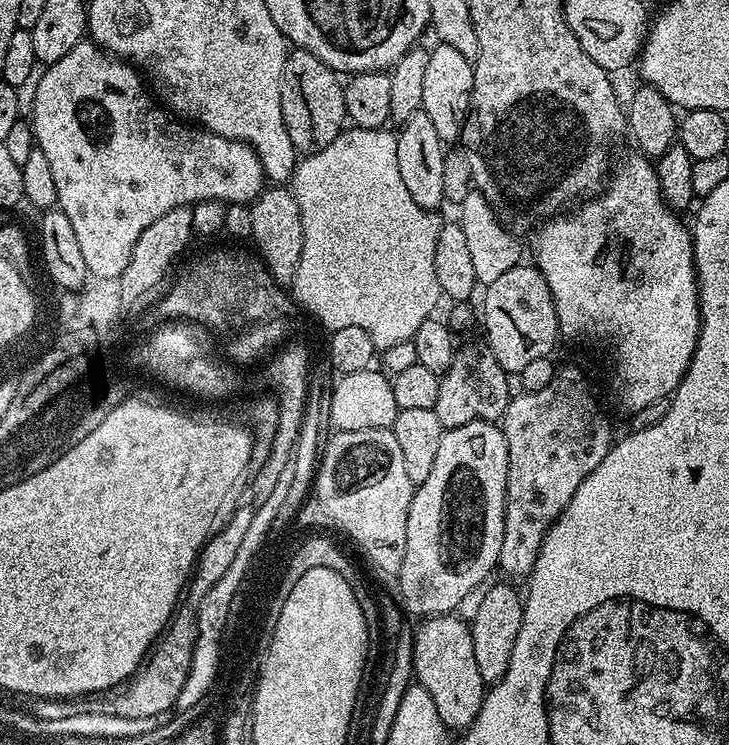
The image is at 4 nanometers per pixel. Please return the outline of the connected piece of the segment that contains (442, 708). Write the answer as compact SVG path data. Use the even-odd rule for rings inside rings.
M449 614L429 616L421 624L424 625L415 629L412 642L415 683L423 686L430 698L434 698L434 707L438 709L438 718L445 729L469 728L474 718L478 718L486 691L482 673L478 671L478 662L474 662L474 638L469 621L461 620L459 615Z

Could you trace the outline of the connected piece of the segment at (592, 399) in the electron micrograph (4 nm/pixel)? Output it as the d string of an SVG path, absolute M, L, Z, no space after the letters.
M557 367L550 386L537 392L521 391L520 396L513 395L508 409L502 417L502 427L508 447L508 477L506 478L506 514L504 515L504 537L500 551L499 571L508 576L527 578L532 572L538 550L550 526L566 510L574 490L582 486L584 479L606 458L612 449L614 435L612 424L606 413L600 409L596 396L592 393L592 384L580 368Z

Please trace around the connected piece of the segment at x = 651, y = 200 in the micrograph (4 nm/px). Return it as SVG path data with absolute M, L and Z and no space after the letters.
M643 154L635 155L630 157L625 164L620 164L617 168L615 165L611 169L610 175L603 185L602 195L599 197L601 200L597 204L581 203L579 206L573 207L567 214L561 215L557 220L549 218L543 221L531 233L531 235L533 234L533 258L531 257L531 259L534 261L534 267L546 278L546 286L550 286L550 294L554 298L554 306L558 314L560 336L564 338L569 336L572 340L585 340L588 344L597 344L598 347L605 348L612 355L612 360L616 363L616 368L620 371L621 376L620 400L628 407L629 413L642 410L642 406L650 406L650 402L658 402L658 398L671 397L676 387L684 381L684 372L690 366L696 344L700 341L700 289L696 279L696 259L692 249L692 233L689 225L687 223L684 225L676 217L679 215L674 211L672 205L665 200L658 184L655 163Z

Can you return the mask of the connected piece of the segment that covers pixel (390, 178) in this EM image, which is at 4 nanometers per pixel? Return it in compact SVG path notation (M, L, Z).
M345 127L343 132L326 146L317 152L309 152L297 163L292 171L290 191L298 202L298 214L302 214L302 262L298 262L298 274L290 285L291 295L295 303L301 309L304 308L316 320L321 320L328 330L335 330L342 326L362 326L366 334L374 342L377 350L387 350L390 346L398 346L398 342L411 340L412 335L433 315L436 303L442 300L437 275L434 272L434 248L437 245L438 234L442 225L441 218L436 217L435 211L418 206L414 198L406 191L406 185L402 183L402 170L398 170L398 142L396 132L387 127L383 128L357 128Z

